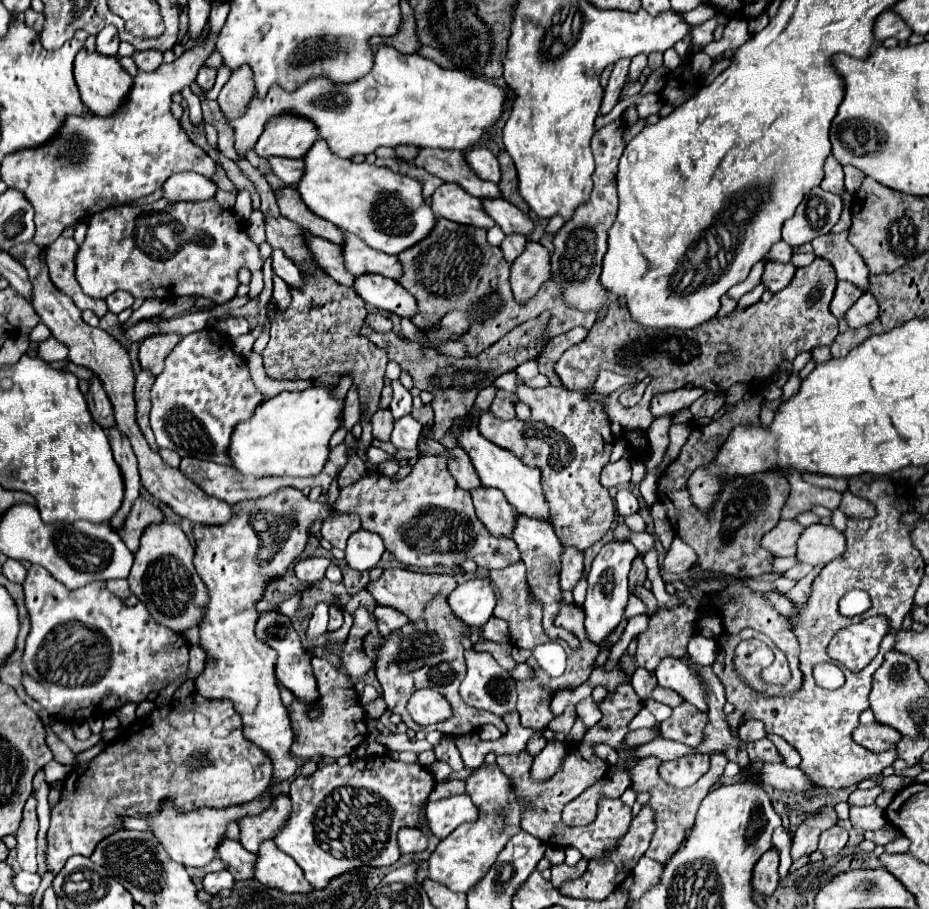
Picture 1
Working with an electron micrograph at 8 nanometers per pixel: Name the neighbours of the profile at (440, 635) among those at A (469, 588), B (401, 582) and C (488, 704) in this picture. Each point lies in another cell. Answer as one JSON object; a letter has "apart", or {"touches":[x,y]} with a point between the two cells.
{"A":{"touches":[450,608]},"B":{"touches":[427,604]},"C":{"touches":[471,705]}}

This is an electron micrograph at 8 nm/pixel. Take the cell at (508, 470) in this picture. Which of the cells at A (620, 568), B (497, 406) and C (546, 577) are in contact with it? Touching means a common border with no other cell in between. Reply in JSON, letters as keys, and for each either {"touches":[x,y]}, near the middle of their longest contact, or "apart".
{"A":"apart","B":"apart","C":{"touches":[535,519]}}

